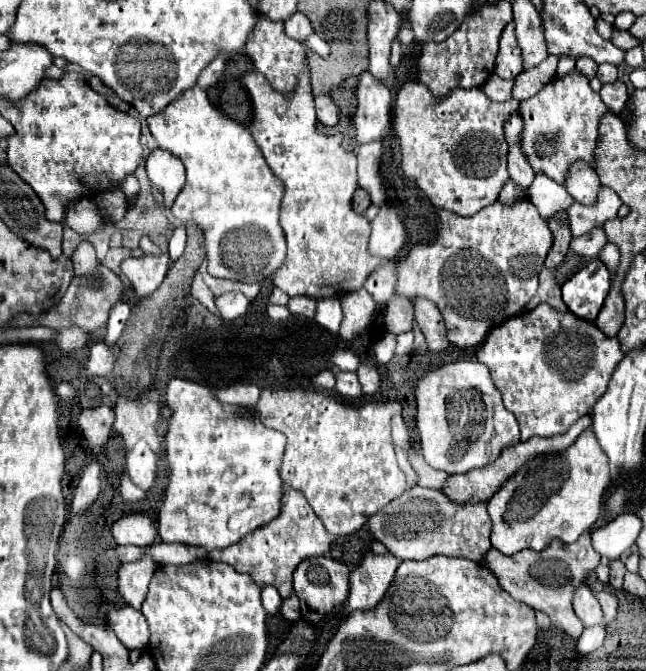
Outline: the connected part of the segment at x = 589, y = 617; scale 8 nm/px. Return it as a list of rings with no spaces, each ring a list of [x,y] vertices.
[[[581,583],[581,585],[575,589],[573,609],[575,609],[577,617],[583,621],[585,627],[597,625],[597,623],[601,623],[601,619],[603,619],[603,611],[601,611],[595,595],[591,593],[591,589],[589,589],[585,583]]]

